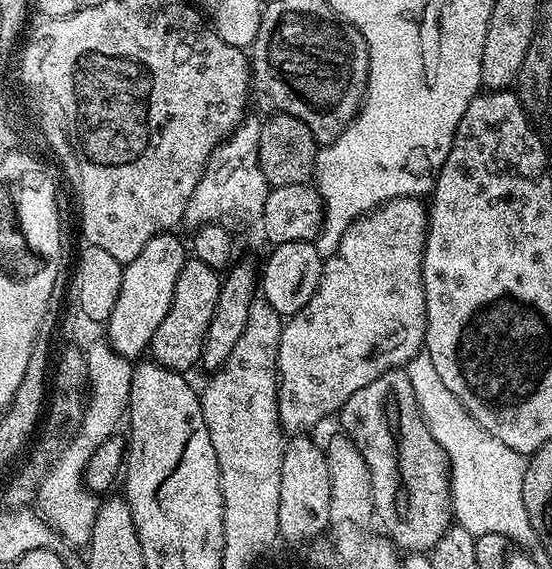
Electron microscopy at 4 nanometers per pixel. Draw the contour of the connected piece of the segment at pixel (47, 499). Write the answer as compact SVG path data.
M74 308L73 311L71 329L73 331L74 339L72 340L74 341L74 344L80 347L85 353L89 392L85 404L84 417L81 419L80 429L77 431L77 434L65 444L64 450L57 456L57 462L54 463L45 474L44 481L40 483L37 505L40 505L41 507L39 509L42 516L50 524L55 526L57 533L67 543L69 541L73 544L70 546L79 547L75 545L81 545L81 547L83 547L89 542L90 535L93 532L94 521L97 520L97 511L99 508L99 501L96 494L84 488L83 473L95 449L97 449L105 439L116 434L116 431L118 430L117 425L120 419L122 422L122 419L128 410L134 364L113 350L113 347L109 344L108 330L103 323L92 320L92 318L88 316L87 313L84 313L81 308Z

